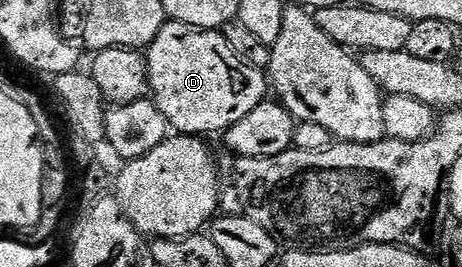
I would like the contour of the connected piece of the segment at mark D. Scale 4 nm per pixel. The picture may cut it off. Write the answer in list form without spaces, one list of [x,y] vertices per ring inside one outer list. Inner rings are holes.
[[[167,20],[145,56],[152,101],[179,135],[221,135],[267,101],[267,75],[245,66],[218,30],[196,30],[183,22]]]

